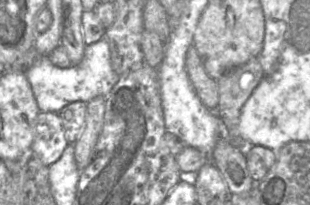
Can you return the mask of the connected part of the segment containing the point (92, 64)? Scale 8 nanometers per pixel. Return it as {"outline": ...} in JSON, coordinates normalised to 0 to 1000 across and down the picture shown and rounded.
{"outline":[[[339,180],[277,220],[271,273],[248,317],[190,332],[174,322],[152,273],[132,273],[81,351],[81,366],[126,541],[171,551],[190,551],[203,522],[242,493],[281,502],[316,468],[342,473],[387,380],[361,332],[352,220]]]}

